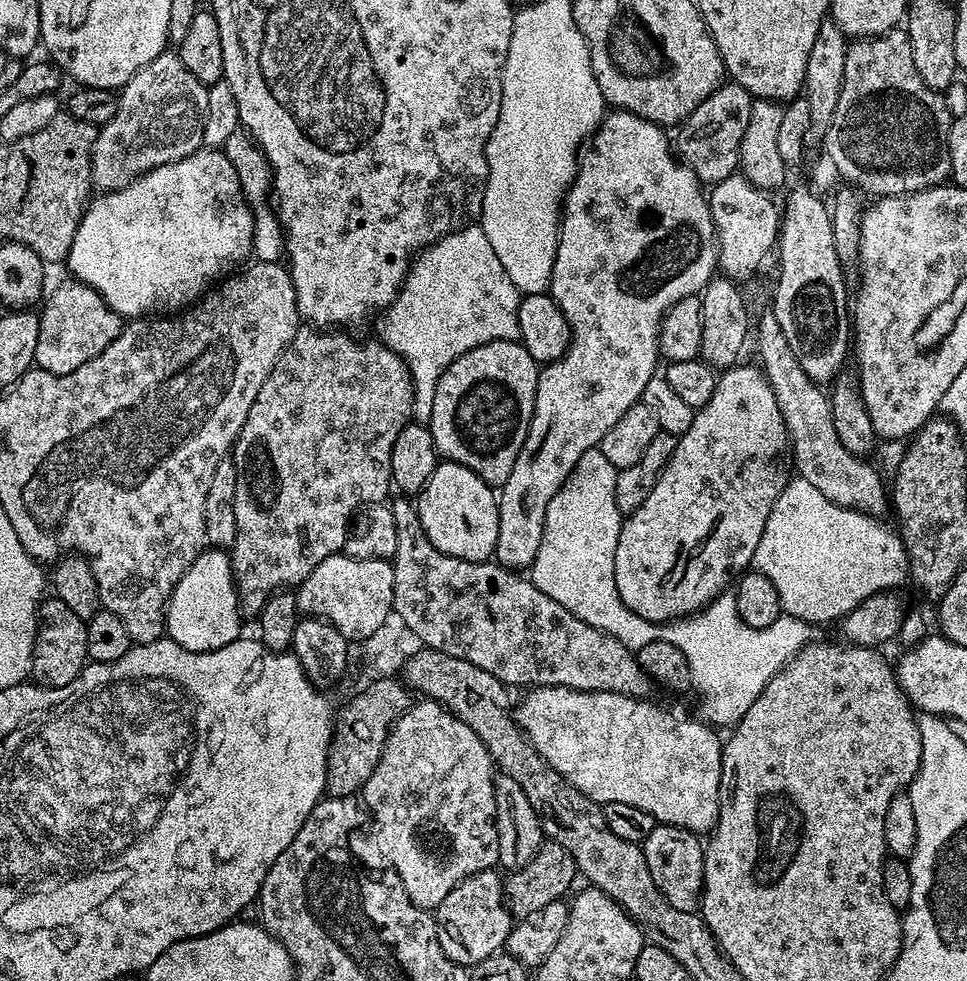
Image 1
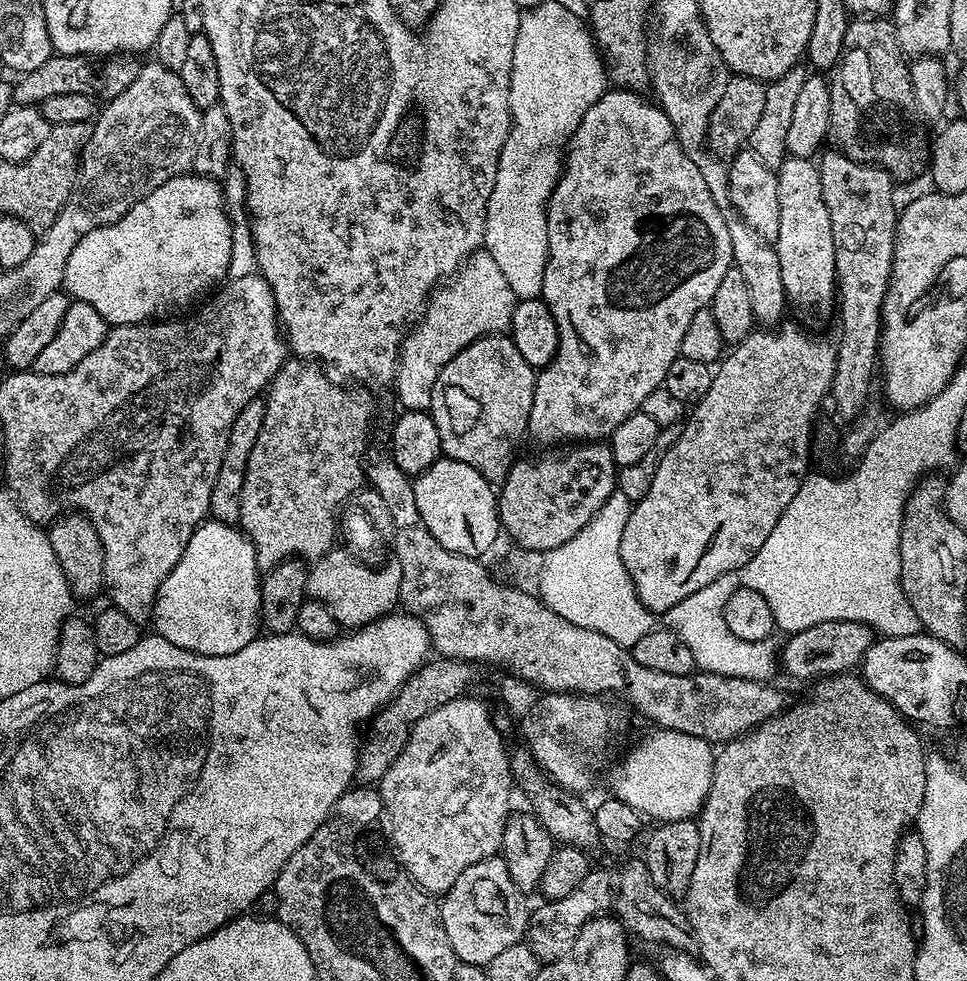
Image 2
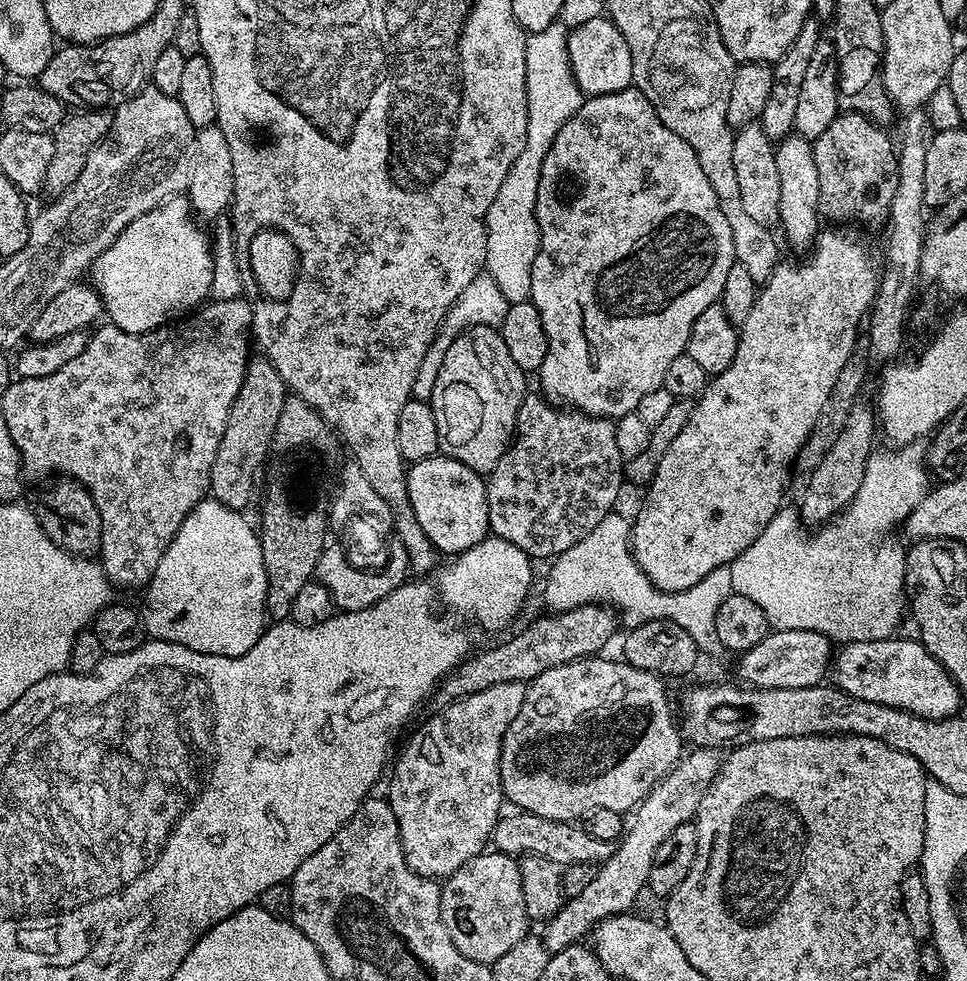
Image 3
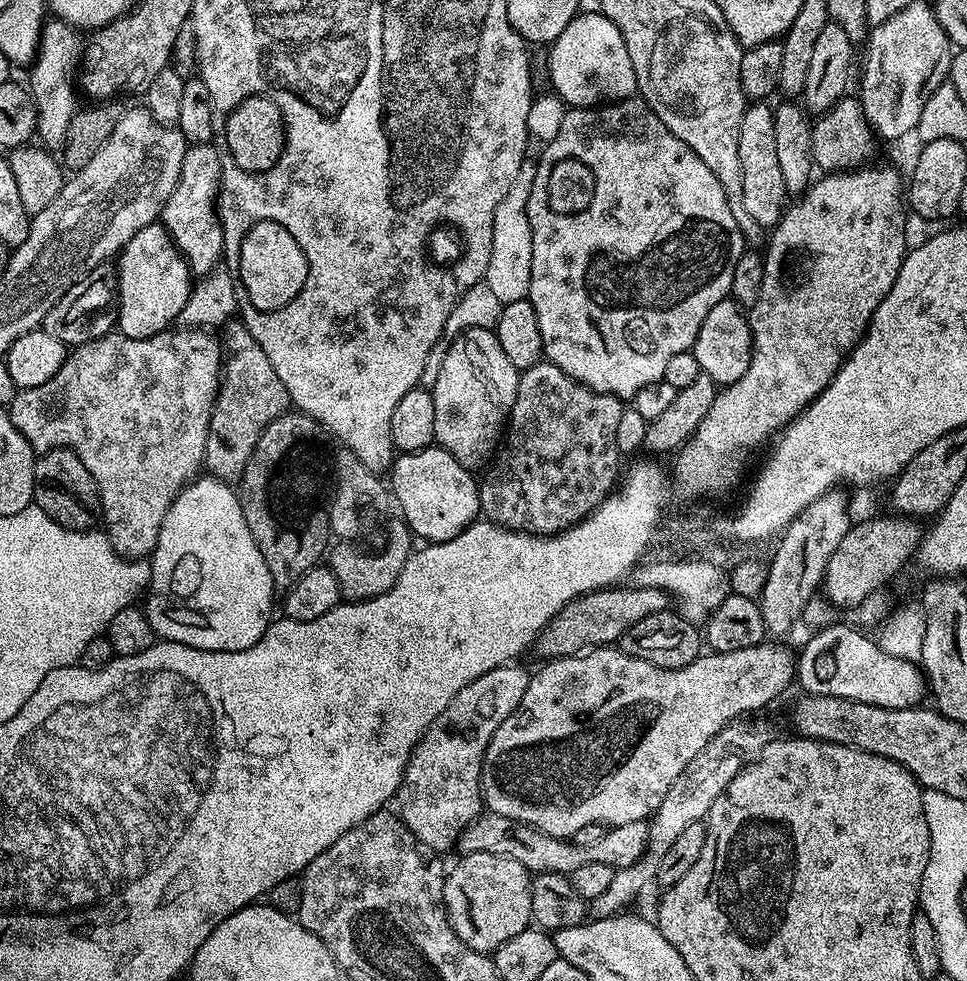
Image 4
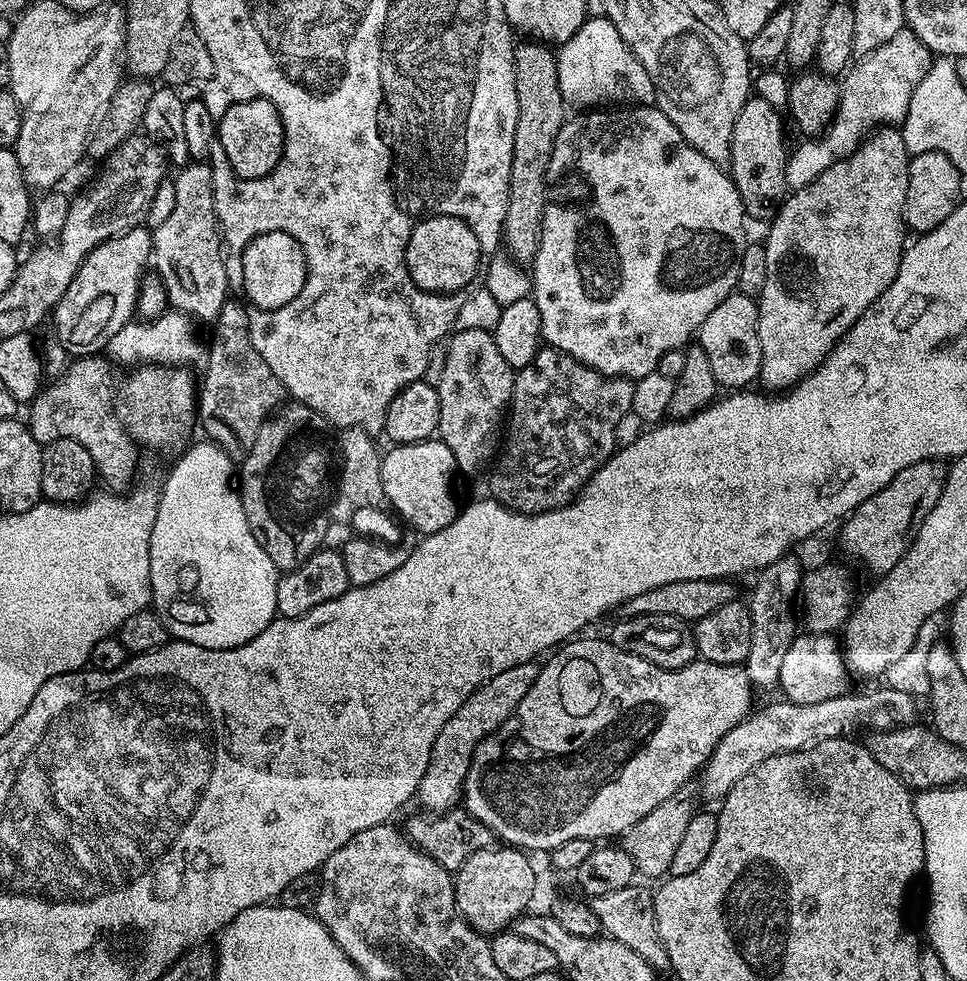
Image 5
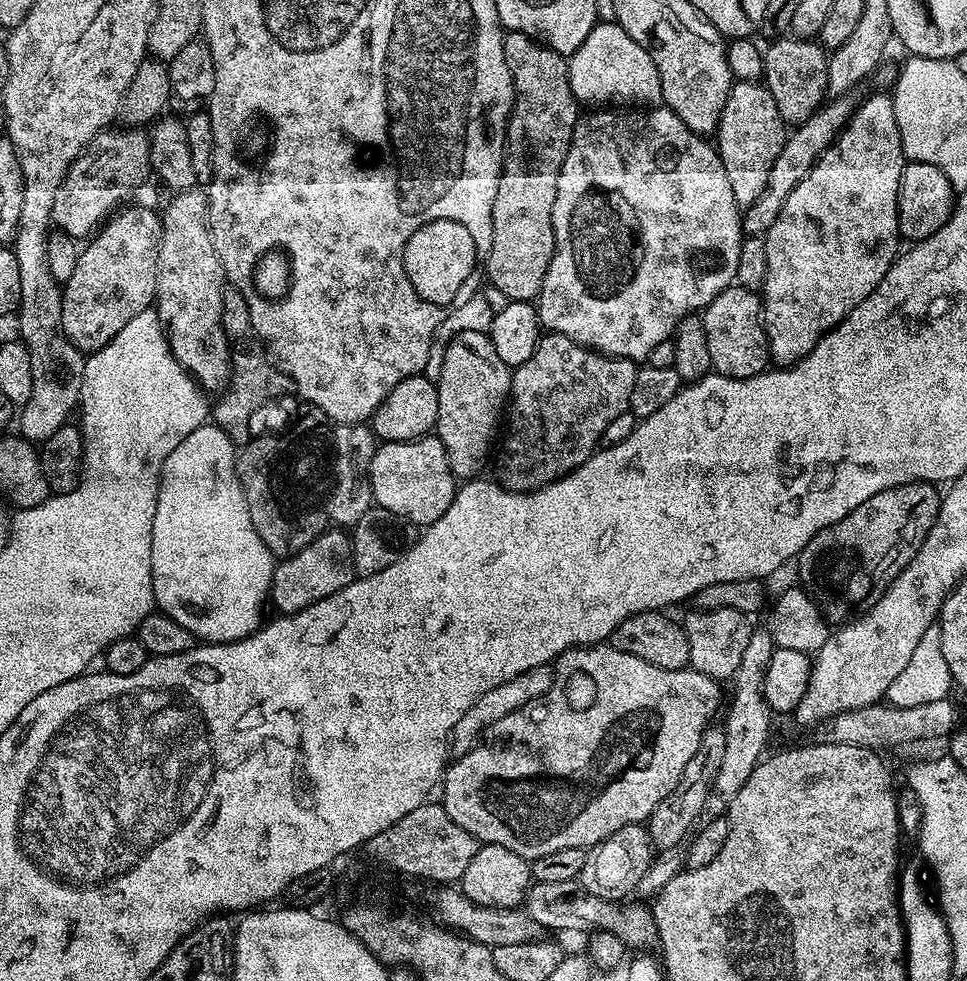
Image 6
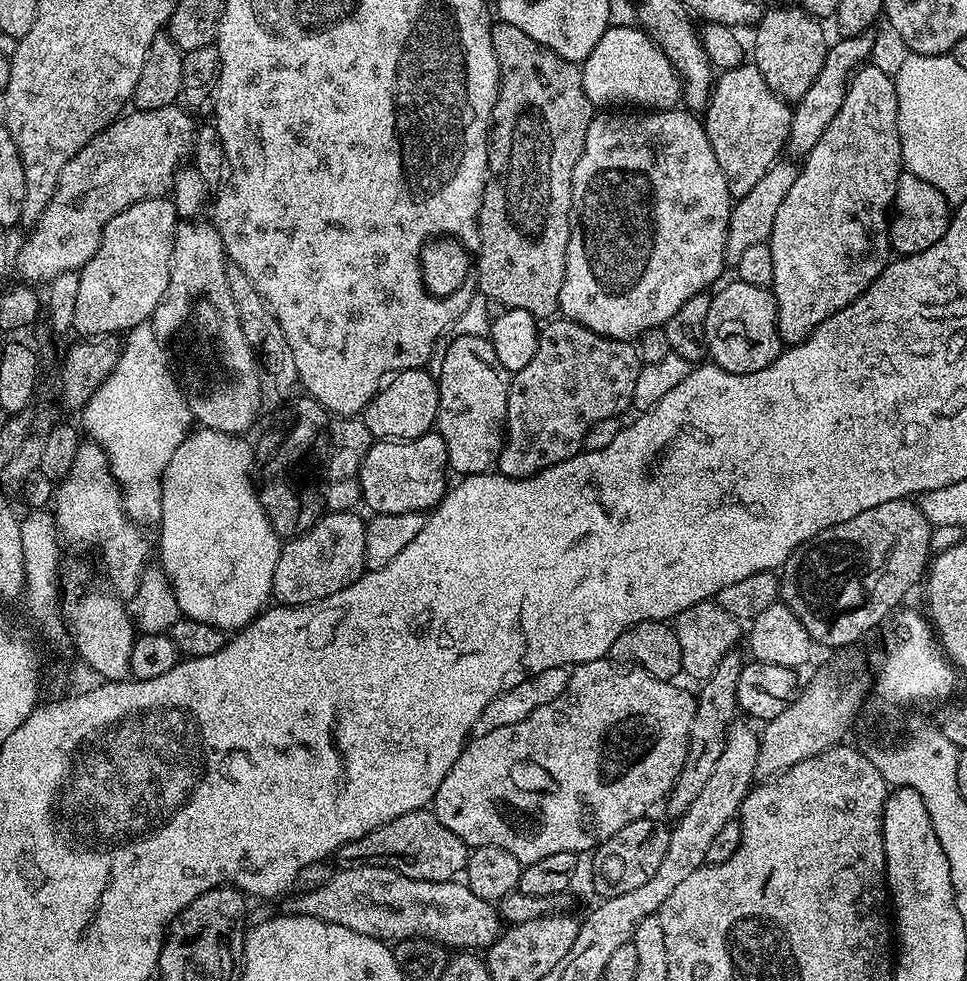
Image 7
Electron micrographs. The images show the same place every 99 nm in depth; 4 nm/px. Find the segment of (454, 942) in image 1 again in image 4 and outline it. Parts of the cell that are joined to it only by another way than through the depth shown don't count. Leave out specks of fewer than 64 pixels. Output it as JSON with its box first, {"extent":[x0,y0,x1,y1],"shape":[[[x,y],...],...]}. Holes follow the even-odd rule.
{"extent":[444,854,532,953],"shape":[[[498,854],[461,855],[444,878],[444,909],[450,926],[467,948],[495,953],[514,934],[532,924],[532,880],[522,862],[498,858]]]}

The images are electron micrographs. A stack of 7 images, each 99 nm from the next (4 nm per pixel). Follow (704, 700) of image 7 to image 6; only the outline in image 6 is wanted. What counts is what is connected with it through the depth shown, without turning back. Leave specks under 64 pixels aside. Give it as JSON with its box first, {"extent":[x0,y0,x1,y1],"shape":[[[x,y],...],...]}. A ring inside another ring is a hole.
{"extent":[646,722,726,850],"shape":[[[713,722],[700,735],[698,754],[694,754],[686,770],[682,770],[682,778],[678,786],[674,786],[674,790],[665,800],[658,802],[658,806],[646,821],[648,833],[652,835],[652,843],[657,849],[676,850],[676,847],[680,843],[681,847],[697,827],[698,821],[705,815],[706,798],[712,793],[712,783],[718,774],[718,766],[722,766],[722,758],[725,754],[726,734],[719,723]]]}

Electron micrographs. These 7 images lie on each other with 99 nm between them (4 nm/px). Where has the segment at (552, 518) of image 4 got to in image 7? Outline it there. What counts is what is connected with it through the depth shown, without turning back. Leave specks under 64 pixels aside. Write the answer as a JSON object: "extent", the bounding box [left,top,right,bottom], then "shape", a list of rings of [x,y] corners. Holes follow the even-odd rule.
{"extent":[500,318,641,480],"shape":[[[567,318],[549,319],[541,327],[534,358],[514,373],[508,385],[500,475],[521,480],[574,458],[594,422],[619,417],[632,408],[634,382],[638,382],[641,367],[635,343],[603,336]]]}

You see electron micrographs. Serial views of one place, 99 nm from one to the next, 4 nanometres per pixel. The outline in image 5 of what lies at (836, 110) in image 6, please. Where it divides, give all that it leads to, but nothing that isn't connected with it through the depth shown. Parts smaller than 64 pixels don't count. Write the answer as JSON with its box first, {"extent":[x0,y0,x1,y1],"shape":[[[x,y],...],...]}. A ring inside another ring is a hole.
{"extent":[786,30,934,193],"shape":[[[910,30],[894,34],[894,38],[878,46],[878,50],[859,57],[843,73],[840,101],[832,123],[823,134],[801,139],[801,144],[789,151],[786,162],[787,191],[794,193],[802,190],[802,186],[810,186],[810,182],[814,182],[822,170],[830,170],[834,162],[854,154],[857,146],[864,143],[873,130],[881,126],[903,125],[910,98],[933,59],[934,53]]]}

